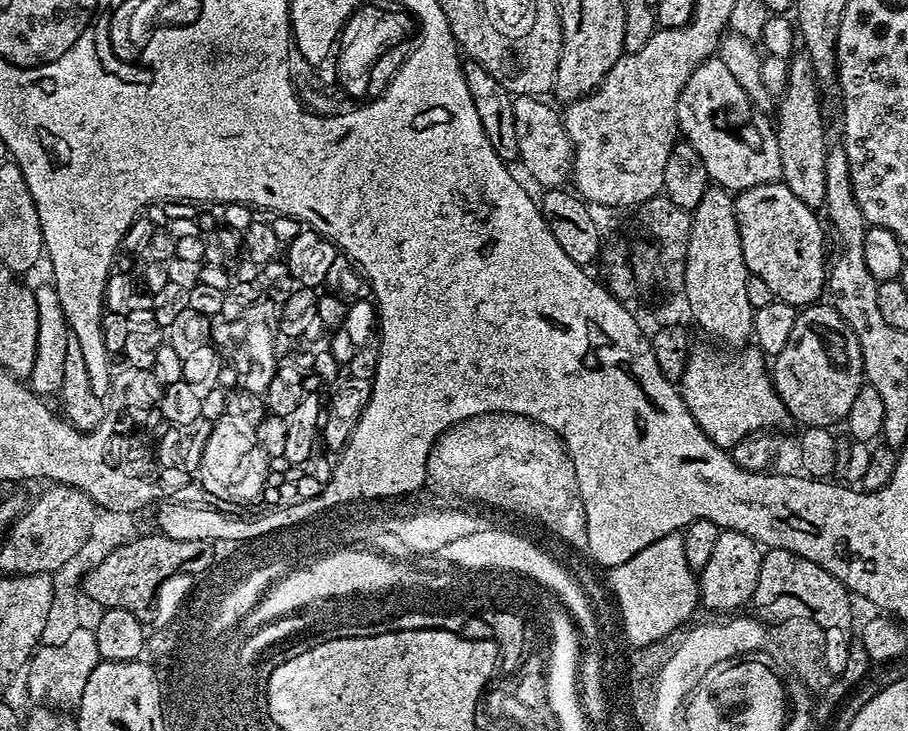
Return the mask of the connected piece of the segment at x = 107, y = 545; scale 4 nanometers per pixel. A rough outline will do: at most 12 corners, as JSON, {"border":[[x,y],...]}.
{"border":[[97,509],[86,542],[52,577],[42,646],[84,626],[83,577],[134,535],[134,514]]}

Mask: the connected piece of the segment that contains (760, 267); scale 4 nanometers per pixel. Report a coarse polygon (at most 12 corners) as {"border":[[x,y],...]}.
{"border":[[783,182],[735,201],[749,273],[817,303],[825,225]]}

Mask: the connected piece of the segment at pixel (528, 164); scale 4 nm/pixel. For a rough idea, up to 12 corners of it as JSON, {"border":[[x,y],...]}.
{"border":[[538,96],[513,102],[519,163],[544,190],[569,183],[561,113]]}

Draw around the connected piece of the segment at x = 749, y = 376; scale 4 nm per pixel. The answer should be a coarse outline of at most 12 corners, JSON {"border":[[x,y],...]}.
{"border":[[693,347],[680,396],[731,450],[789,419],[759,348]]}

